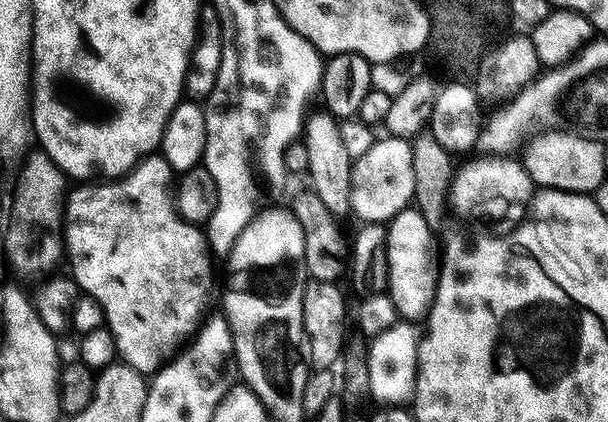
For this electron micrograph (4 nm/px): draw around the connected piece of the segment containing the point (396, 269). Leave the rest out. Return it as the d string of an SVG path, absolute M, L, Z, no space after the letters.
M409 208L398 212L387 223L386 250L388 246L388 289L386 294L392 300L393 308L401 319L416 324L427 319L428 310L436 295L436 279L440 277L438 254L432 251L434 231L427 226L420 211Z

